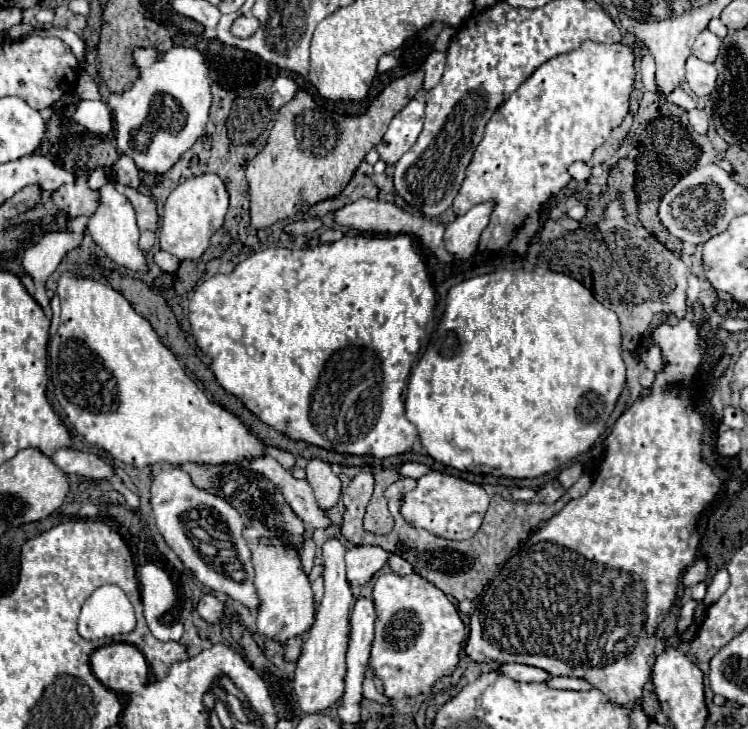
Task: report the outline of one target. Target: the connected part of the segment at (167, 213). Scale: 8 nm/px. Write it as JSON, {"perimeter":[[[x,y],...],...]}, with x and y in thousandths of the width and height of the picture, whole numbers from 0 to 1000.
{"perimeter":[[[270,240],[238,254],[219,278],[211,333],[217,344],[235,350],[241,358],[265,355],[281,333],[281,325],[297,311],[305,289],[305,265],[291,240]]]}

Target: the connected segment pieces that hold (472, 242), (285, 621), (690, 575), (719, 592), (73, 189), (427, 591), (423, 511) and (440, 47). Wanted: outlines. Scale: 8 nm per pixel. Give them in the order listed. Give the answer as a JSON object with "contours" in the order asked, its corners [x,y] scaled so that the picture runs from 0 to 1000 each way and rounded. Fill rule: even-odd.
{"contours":[[[[660,276],[639,278],[620,295],[612,295],[604,306],[599,306],[594,320],[596,342],[610,355],[626,355],[639,342],[639,331],[644,317],[655,306],[655,295],[660,287]]],[[[332,715],[329,742],[337,750],[337,772],[342,783],[342,811],[348,819],[345,833],[345,866],[356,874],[366,874],[380,882],[385,874],[409,868],[420,855],[420,824],[412,791],[401,781],[401,764],[390,750],[377,750],[374,731],[353,726],[345,715]]],[[[933,767],[928,775],[922,775],[922,778],[917,781],[917,786],[914,786],[914,791],[912,791],[912,800],[914,800],[917,805],[925,805],[925,802],[941,797],[941,794],[944,794],[944,783],[947,783],[944,767]]],[[[963,781],[963,783],[955,789],[955,794],[952,794],[952,800],[947,802],[947,808],[944,808],[941,830],[944,830],[944,833],[949,833],[955,824],[960,824],[960,822],[963,822],[963,819],[971,813],[973,802],[976,802],[973,783],[971,783],[971,781]]],[[[112,235],[99,246],[99,251],[83,254],[70,265],[70,276],[78,281],[78,287],[99,298],[126,295],[126,289],[134,281],[134,262],[118,257],[118,240],[120,235]]],[[[529,786],[508,789],[500,800],[500,830],[503,830],[503,874],[497,882],[495,904],[500,923],[513,937],[513,953],[519,959],[532,962],[540,956],[556,956],[561,951],[570,951],[580,942],[580,937],[588,929],[602,926],[610,918],[623,863],[612,844],[612,835],[586,805],[564,794],[559,786],[551,786],[545,791],[535,791]]],[[[575,646],[572,652],[559,657],[559,665],[553,674],[543,676],[535,704],[548,720],[564,723],[586,737],[628,739],[642,726],[652,690],[655,690],[655,682],[642,665],[626,663],[620,657],[612,657],[588,646]]],[[[595,36],[583,53],[580,67],[592,71],[598,70],[602,56],[608,45],[610,41],[607,38]]]]}

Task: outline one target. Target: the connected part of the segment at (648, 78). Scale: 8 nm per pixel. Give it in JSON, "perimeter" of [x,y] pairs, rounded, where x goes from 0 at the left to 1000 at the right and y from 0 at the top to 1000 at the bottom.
{"perimeter":[[[856,64],[856,95],[853,95],[853,100],[856,100],[856,108],[858,108],[858,114],[861,114],[861,119],[866,122],[866,125],[880,125],[877,122],[877,114],[874,114],[874,97],[877,97],[877,86],[874,86],[874,81],[872,81],[872,75],[866,73],[866,67],[864,64]]]}

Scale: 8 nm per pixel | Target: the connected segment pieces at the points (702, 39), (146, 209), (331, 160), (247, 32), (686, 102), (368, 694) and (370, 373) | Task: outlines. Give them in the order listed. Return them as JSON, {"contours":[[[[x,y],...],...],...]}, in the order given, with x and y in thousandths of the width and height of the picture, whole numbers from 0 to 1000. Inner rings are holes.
{"contours":[[[[941,40],[930,51],[928,64],[925,64],[925,75],[939,84],[947,84],[947,86],[955,86],[955,81],[960,78],[960,70],[963,70],[963,53],[955,45],[949,45],[947,40]]],[[[152,248],[152,257],[155,257],[163,267],[168,267],[168,270],[174,273],[174,278],[176,278],[176,284],[179,284],[179,289],[182,289],[184,314],[187,314],[187,317],[193,317],[193,314],[209,317],[209,303],[211,303],[211,295],[209,295],[209,278],[206,278],[198,267],[187,265],[184,259],[168,257],[168,254],[158,251],[158,248]]],[[[556,97],[524,111],[495,141],[492,152],[479,160],[449,160],[447,155],[420,152],[425,150],[420,136],[409,125],[398,125],[393,139],[372,152],[369,171],[361,180],[353,207],[329,229],[334,254],[334,309],[340,314],[356,314],[428,276],[455,267],[479,226],[489,218],[489,210],[511,193],[527,158],[564,122],[564,106],[567,100]]],[[[324,21],[324,23],[318,23],[318,26],[310,32],[310,48],[329,53],[329,51],[334,51],[334,48],[342,45],[345,34],[348,34],[348,32],[345,32],[345,26],[342,26],[340,21]]],[[[905,121],[901,123],[901,128],[896,128],[896,130],[885,130],[890,139],[896,139],[896,141],[901,141],[908,147],[922,152],[930,148],[929,139],[922,134],[910,121]]],[[[492,918],[492,929],[489,929],[489,934],[487,934],[487,956],[489,959],[497,959],[497,962],[503,962],[503,964],[511,964],[511,967],[519,967],[519,964],[524,964],[524,962],[519,962],[511,951],[505,951],[503,948],[503,942],[500,942],[500,937],[497,937],[497,920]]],[[[548,322],[529,325],[457,325],[447,333],[433,333],[420,342],[353,342],[348,347],[334,350],[324,358],[307,377],[286,377],[267,388],[259,396],[254,410],[254,446],[259,454],[259,465],[265,476],[283,490],[283,509],[291,525],[302,539],[316,542],[324,553],[342,567],[356,583],[377,591],[382,599],[396,605],[409,605],[414,610],[425,610],[433,616],[444,616],[449,621],[468,624],[500,624],[500,627],[524,627],[537,624],[551,616],[559,591],[540,572],[540,531],[548,514],[548,503],[556,495],[561,479],[572,471],[572,462],[580,451],[580,418],[583,402],[572,383],[564,353],[553,344],[553,331]]]]}

